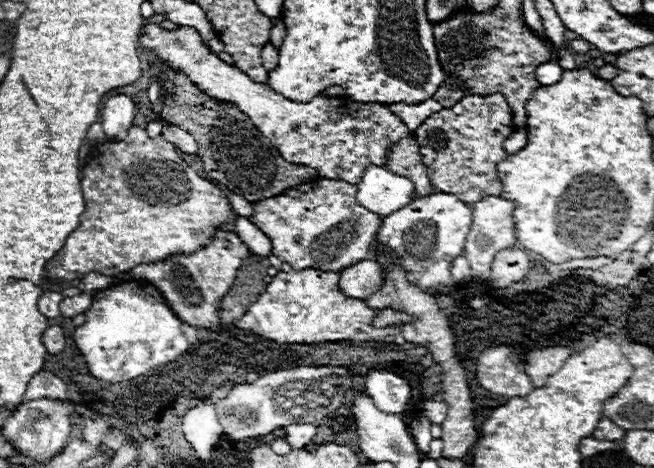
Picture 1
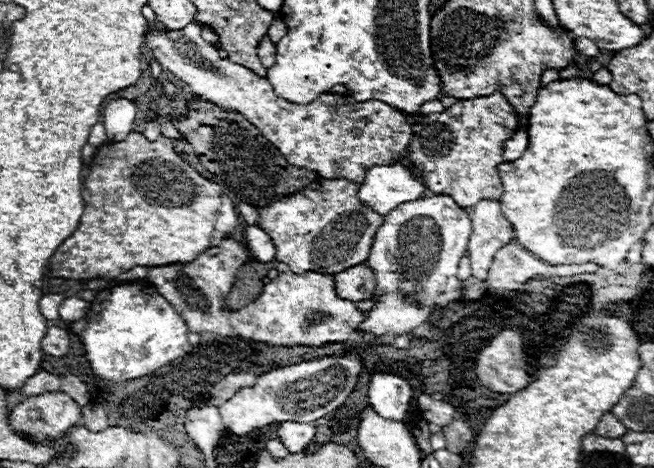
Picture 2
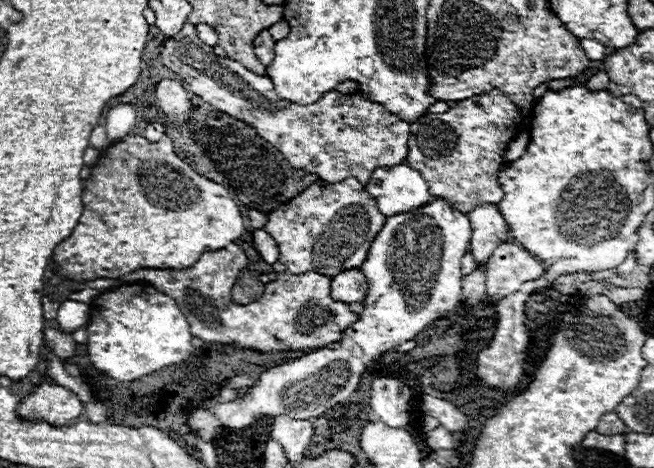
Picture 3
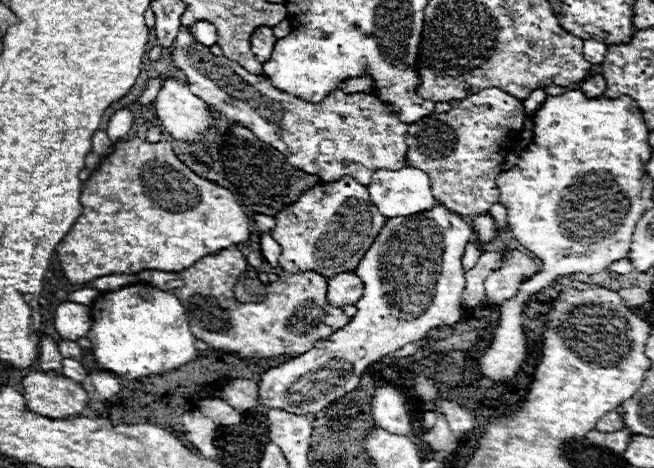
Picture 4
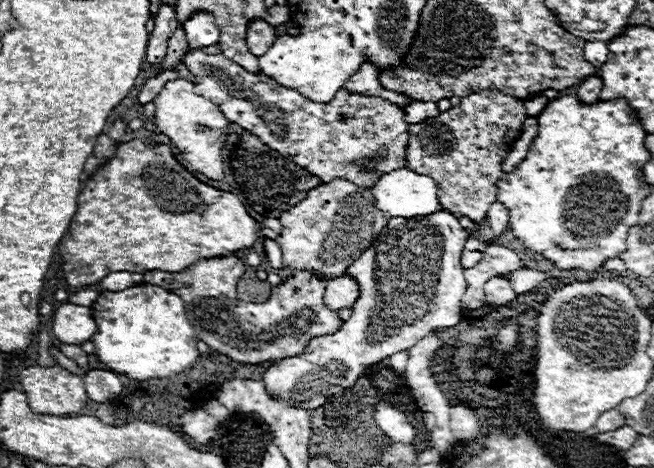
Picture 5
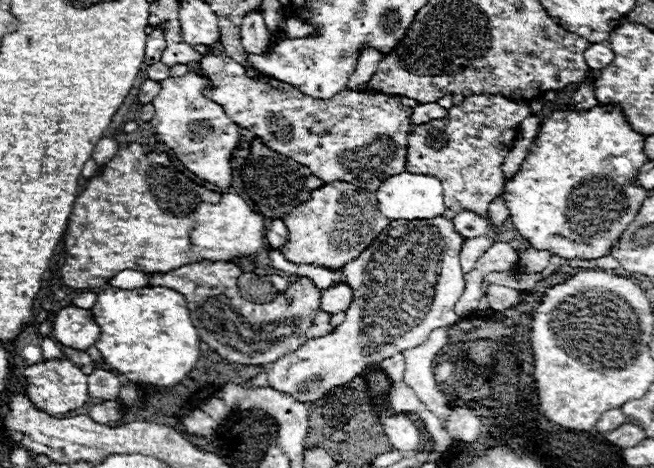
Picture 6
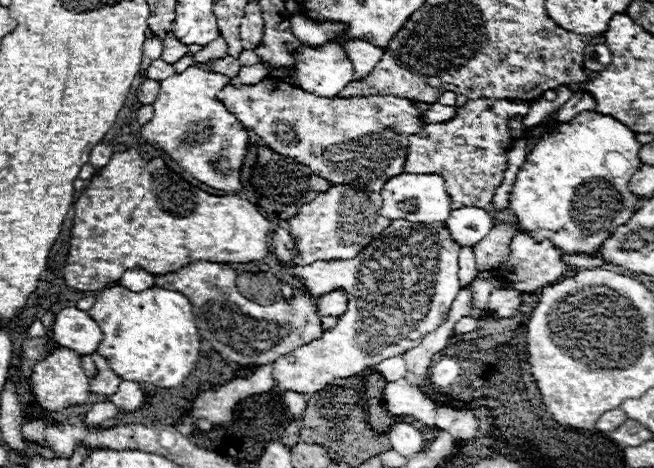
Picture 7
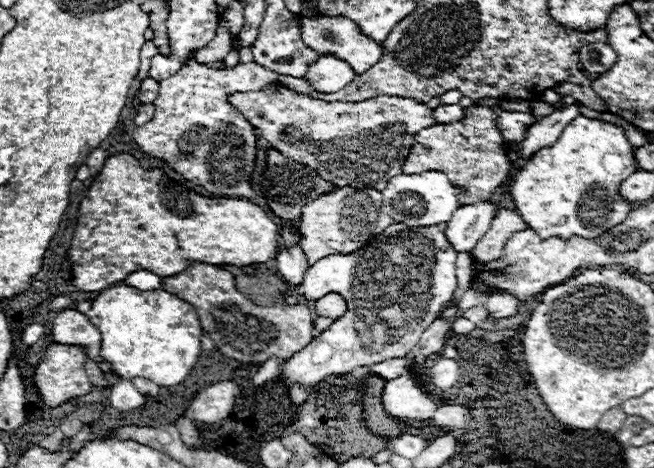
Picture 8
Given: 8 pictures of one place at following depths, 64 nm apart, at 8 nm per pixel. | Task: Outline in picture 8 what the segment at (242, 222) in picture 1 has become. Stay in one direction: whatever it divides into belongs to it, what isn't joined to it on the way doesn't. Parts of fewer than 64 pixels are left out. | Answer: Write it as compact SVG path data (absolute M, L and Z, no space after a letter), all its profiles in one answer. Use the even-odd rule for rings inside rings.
M394 222L382 234L374 236L364 248L348 256L328 256L310 266L304 274L304 282L298 286L298 292L338 292L346 298L348 310L340 316L328 330L320 332L316 340L298 350L282 364L280 378L284 384L300 384L300 386L316 386L328 376L342 376L360 366L372 366L384 362L388 358L404 358L418 342L424 330L438 318L442 308L452 300L456 290L456 250L450 246L442 226L406 226L402 222Z

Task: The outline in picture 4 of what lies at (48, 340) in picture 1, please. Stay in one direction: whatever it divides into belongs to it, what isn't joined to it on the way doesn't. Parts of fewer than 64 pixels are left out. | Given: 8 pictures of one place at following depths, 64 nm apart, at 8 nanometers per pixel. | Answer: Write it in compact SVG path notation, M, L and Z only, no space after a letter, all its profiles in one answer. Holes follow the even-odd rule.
M58 340L58 350L64 358L74 358L74 360L80 360L82 358L82 350L76 342L70 342L70 340Z

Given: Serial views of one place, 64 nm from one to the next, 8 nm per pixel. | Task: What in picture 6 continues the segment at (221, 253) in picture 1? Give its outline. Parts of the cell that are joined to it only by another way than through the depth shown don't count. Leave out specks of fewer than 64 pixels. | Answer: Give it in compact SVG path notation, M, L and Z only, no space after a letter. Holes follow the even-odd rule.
M202 260L172 272L148 274L148 282L178 290L188 304L190 318L202 342L216 350L222 358L238 364L272 364L278 358L298 350L306 340L324 336L334 330L330 316L320 308L322 290L306 276L290 282L286 292L278 292L272 302L254 304L240 296L236 280L242 270L234 262Z

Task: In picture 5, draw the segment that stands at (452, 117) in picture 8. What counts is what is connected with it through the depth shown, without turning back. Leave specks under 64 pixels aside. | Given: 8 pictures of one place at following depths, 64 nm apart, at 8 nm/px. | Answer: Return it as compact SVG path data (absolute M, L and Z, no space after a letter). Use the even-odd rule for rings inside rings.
M410 100L408 104L402 106L404 110L404 120L408 124L414 124L414 122L422 122L426 118L432 118L432 116L438 116L438 108L434 102L422 102L422 100Z

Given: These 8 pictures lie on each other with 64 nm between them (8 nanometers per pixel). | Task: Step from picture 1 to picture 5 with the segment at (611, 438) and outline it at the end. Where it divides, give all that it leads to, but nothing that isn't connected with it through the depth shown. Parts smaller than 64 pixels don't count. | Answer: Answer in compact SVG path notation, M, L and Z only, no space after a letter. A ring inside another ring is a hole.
M608 410L596 422L596 430L598 432L610 432L610 430L618 430L622 426L624 426L624 416L618 410Z

